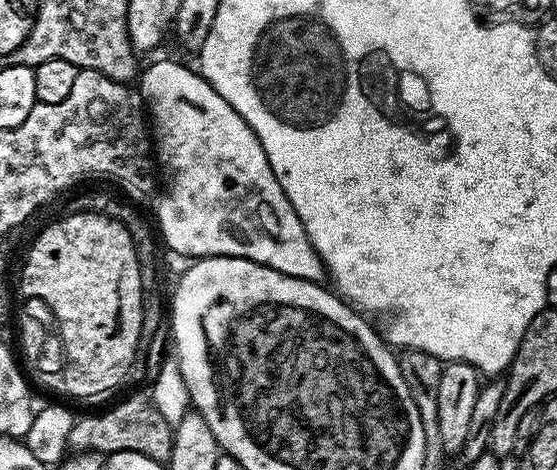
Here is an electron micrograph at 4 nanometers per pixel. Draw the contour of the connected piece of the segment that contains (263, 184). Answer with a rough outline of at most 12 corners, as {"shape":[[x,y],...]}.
{"shape":[[203,75],[138,77],[187,259],[323,282],[262,143]]}

